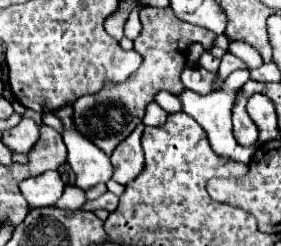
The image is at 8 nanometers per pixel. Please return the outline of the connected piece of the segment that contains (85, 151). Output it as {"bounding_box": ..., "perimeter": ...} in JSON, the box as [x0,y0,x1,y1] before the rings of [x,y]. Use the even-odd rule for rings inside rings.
{"bounding_box":[54,103,114,189],"perimeter":[[[68,103],[60,107],[54,115],[62,123],[62,137],[68,149],[68,165],[76,173],[76,185],[80,189],[90,189],[96,183],[106,183],[112,177],[114,167],[110,163],[110,157],[104,155],[76,129],[72,113],[72,105]]]}

